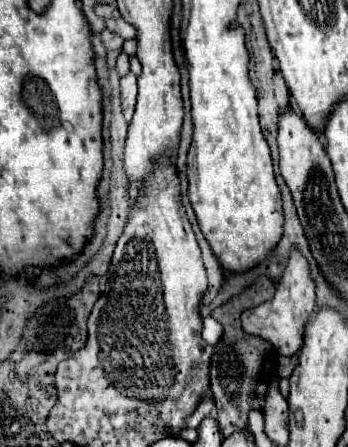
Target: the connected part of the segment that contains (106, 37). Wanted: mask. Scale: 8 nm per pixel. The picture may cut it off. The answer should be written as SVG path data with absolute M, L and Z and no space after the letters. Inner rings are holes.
M104 29L104 31L102 31L102 43L104 43L104 47L106 47L108 51L112 51L112 49L122 49L124 39L122 39L120 35L112 33L110 29Z

